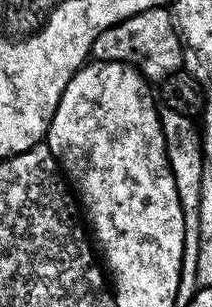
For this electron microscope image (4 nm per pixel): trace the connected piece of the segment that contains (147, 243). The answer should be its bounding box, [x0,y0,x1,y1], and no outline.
[47,61,185,286]

